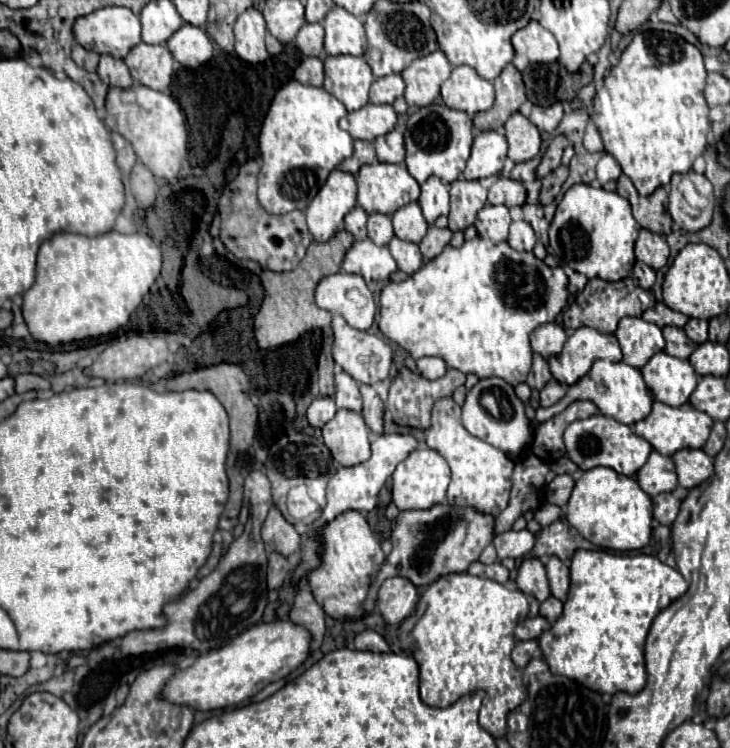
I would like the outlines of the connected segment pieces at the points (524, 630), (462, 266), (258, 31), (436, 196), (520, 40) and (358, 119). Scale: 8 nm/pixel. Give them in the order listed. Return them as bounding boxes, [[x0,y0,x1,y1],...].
[[515,617,549,641],[379,237,569,387],[235,7,269,63],[419,177,449,225],[511,21,559,63],[339,103,397,141]]

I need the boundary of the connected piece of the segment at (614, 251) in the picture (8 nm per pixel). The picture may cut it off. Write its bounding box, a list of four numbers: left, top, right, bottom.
[549,185,639,281]

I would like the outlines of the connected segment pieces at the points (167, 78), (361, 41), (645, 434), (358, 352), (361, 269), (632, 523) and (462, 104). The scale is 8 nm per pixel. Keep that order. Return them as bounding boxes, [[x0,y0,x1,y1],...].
[[125,43,173,91],[323,7,369,58],[635,401,713,455],[333,315,393,385],[341,239,397,281],[565,467,651,551],[441,67,495,117]]

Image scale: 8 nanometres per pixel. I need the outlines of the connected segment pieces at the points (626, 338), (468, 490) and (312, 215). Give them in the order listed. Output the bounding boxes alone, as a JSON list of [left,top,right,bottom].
[[615,317,665,369],[425,397,513,517],[305,169,357,241]]

